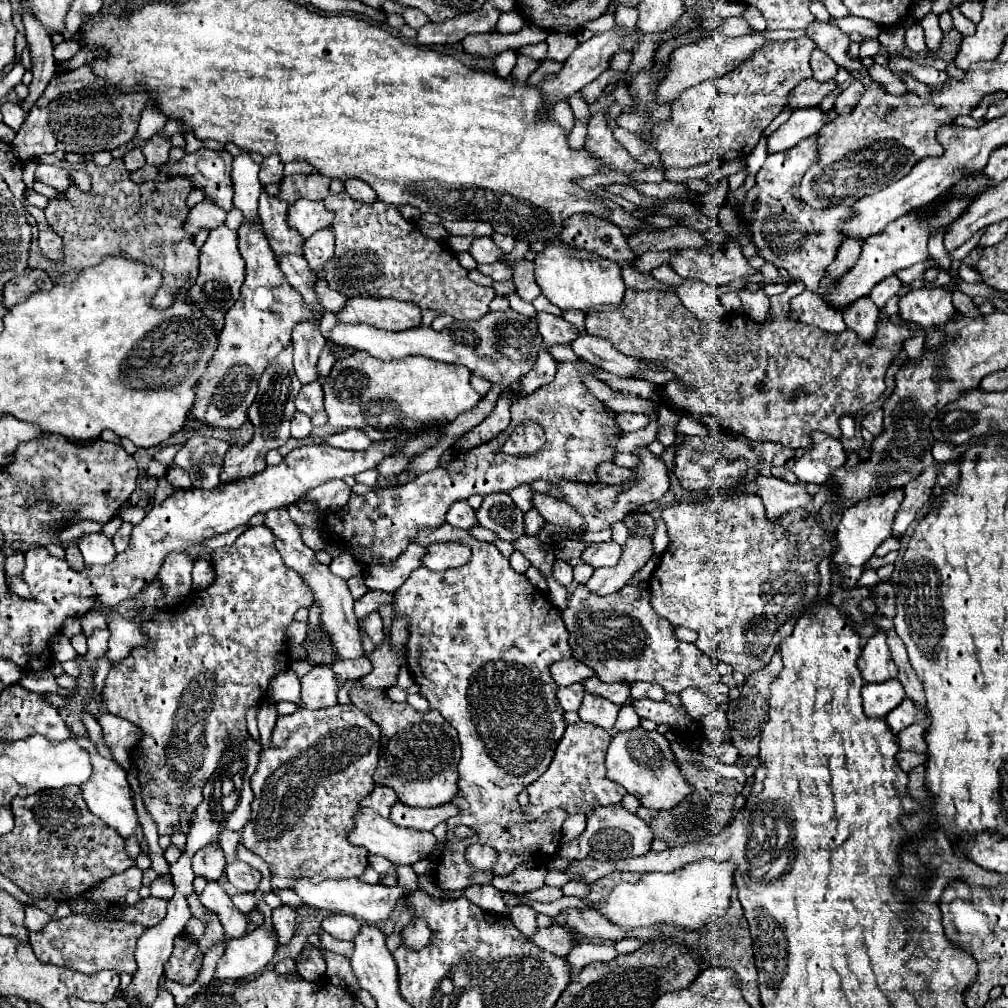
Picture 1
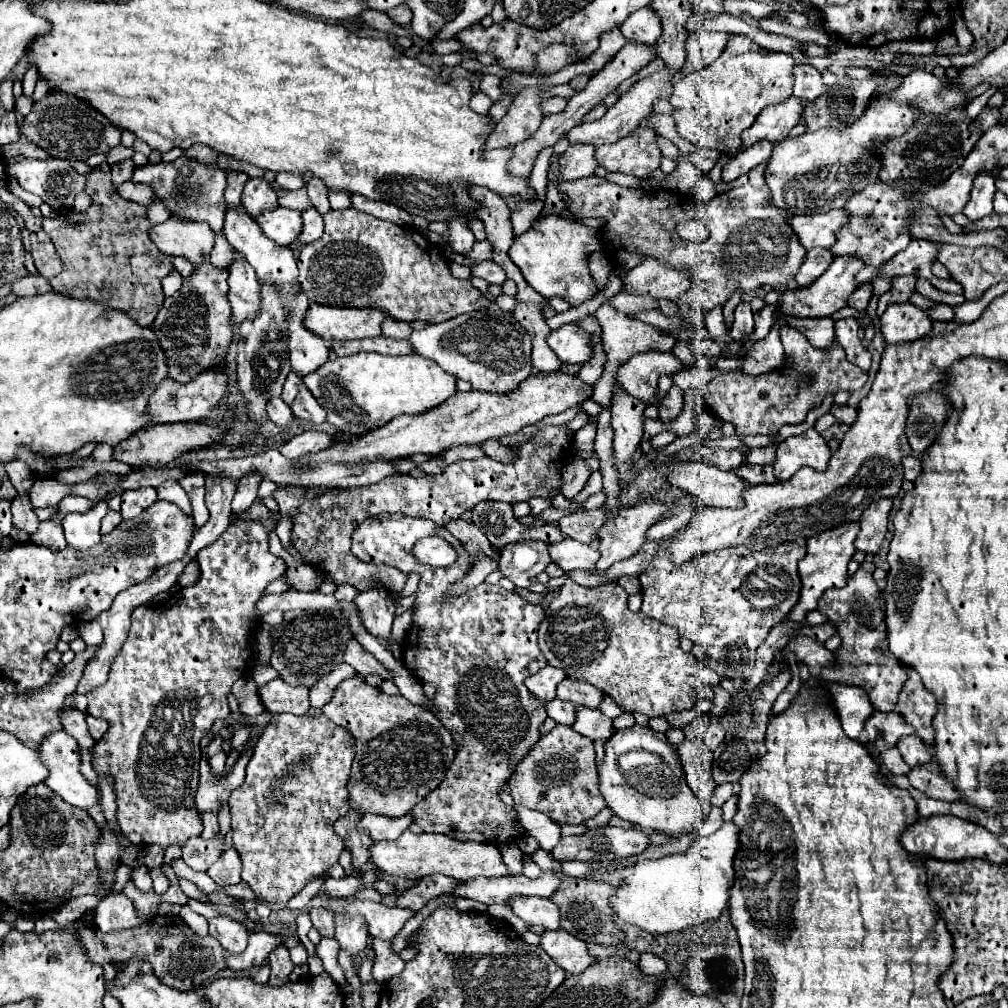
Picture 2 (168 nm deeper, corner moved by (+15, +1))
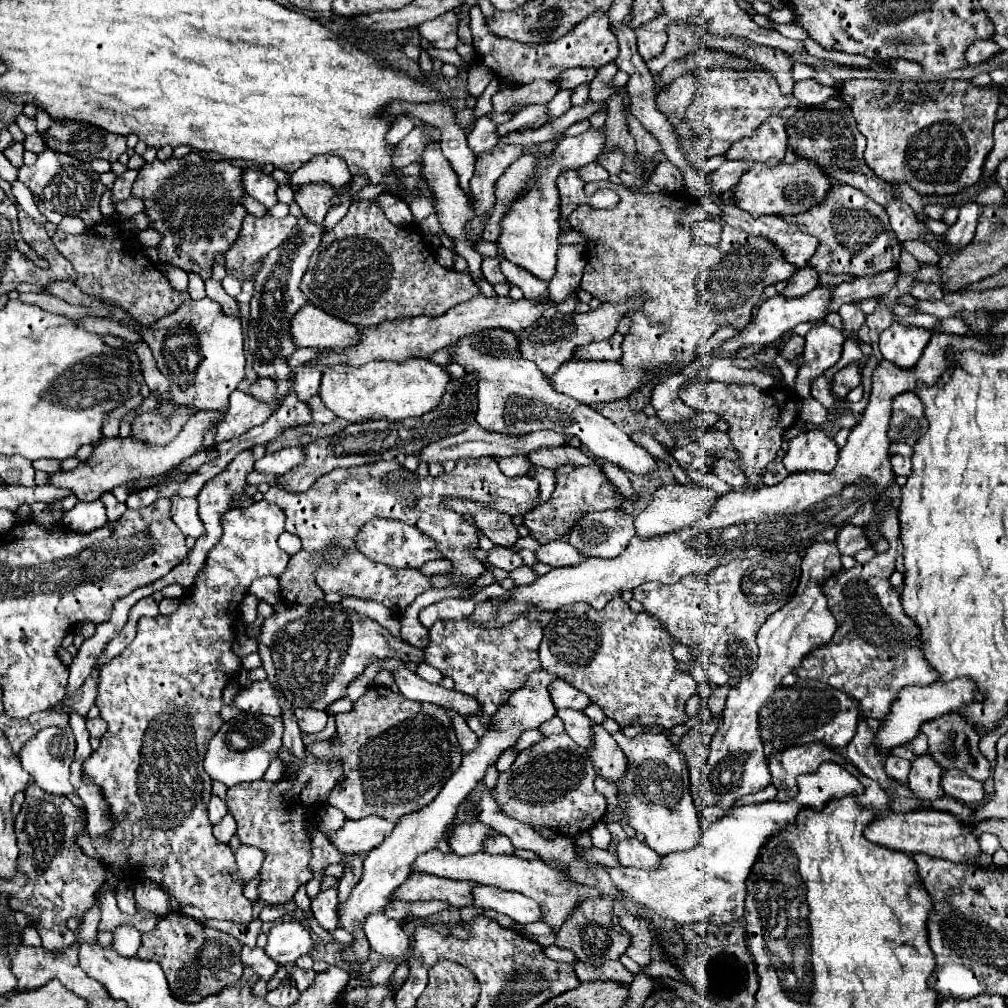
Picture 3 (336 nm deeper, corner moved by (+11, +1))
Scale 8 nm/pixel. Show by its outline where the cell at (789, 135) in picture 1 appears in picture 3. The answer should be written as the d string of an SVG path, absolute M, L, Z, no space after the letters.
M725 160L715 172L709 174L709 188L713 194L725 194L733 190L739 182L739 176L749 168L749 162L735 162L735 160Z

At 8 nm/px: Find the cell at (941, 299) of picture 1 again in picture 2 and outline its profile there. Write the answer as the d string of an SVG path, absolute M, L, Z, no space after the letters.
M913 302L889 304L881 316L881 332L887 344L913 342L917 338L923 338L931 332L931 326L933 320L929 314Z

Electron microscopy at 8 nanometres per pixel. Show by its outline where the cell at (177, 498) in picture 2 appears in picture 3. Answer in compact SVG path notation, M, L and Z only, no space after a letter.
M171 498L171 518L177 524L177 528L187 538L201 538L205 534L205 526L197 514L197 500L195 498Z

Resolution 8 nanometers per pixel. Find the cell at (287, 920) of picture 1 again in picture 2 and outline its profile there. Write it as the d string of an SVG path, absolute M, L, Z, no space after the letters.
M277 946L277 950L273 950L273 954L269 954L269 966L271 966L269 982L273 982L275 986L283 986L289 982L293 964L291 964L287 946Z

